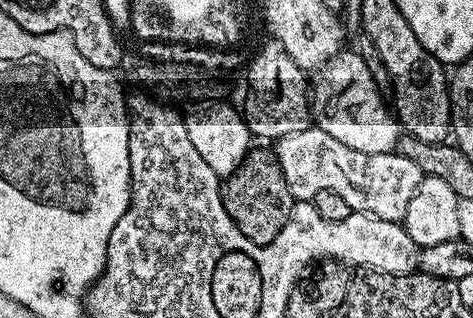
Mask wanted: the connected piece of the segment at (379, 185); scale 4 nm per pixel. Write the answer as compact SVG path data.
M311 126L291 136L284 136L276 144L278 165L288 182L288 190L295 201L313 201L314 195L320 190L332 190L332 194L340 194L344 202L348 202L351 212L365 212L380 219L402 222L406 219L408 204L416 194L423 174L420 166L408 158L398 155L397 151L381 152L380 154L364 154L360 150L352 150L344 146L344 142L336 142L332 134Z

